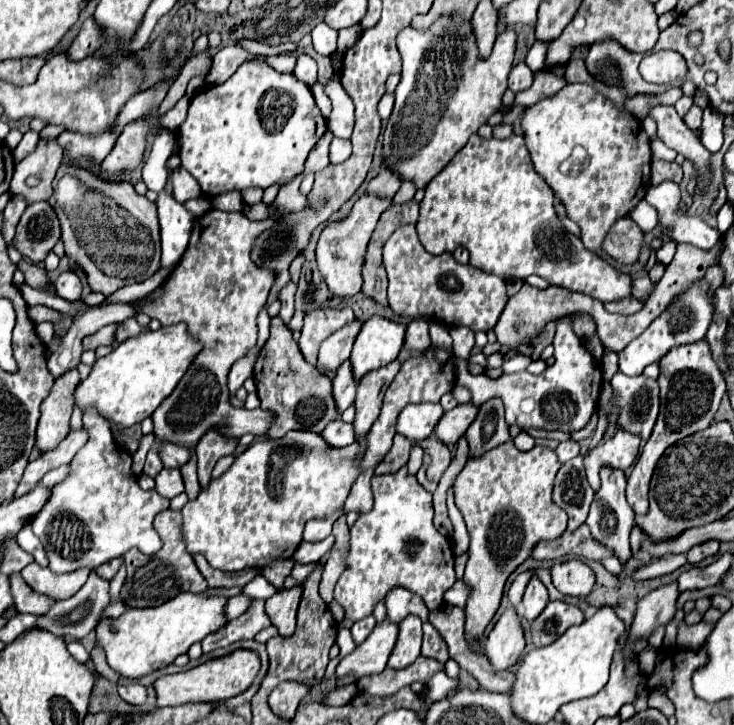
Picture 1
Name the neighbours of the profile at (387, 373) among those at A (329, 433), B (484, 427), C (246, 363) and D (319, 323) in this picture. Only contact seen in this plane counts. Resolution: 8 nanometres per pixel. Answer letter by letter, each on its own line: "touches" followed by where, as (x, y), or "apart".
A: touches (354, 430)
B: apart
C: apart
D: apart

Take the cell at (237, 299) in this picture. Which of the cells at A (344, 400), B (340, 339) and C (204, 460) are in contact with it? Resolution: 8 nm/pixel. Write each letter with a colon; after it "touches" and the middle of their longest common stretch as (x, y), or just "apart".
A: apart
B: apart
C: touches (219, 431)

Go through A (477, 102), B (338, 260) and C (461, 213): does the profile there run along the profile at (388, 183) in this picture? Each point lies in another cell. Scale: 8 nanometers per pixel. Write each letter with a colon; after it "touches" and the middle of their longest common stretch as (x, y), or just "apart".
A: touches (395, 173)
B: touches (378, 196)
C: apart

